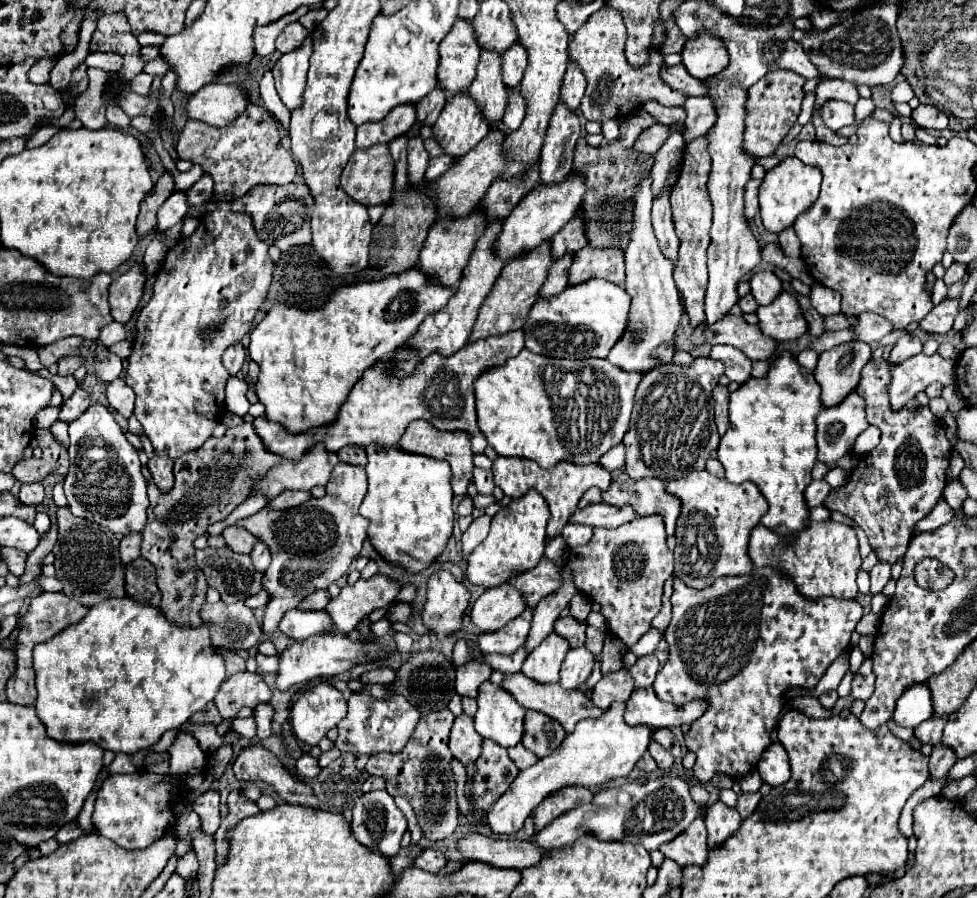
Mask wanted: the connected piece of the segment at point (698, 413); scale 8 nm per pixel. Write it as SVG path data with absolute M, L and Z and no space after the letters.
M696 358L692 366L666 364L644 376L636 390L630 428L624 436L624 472L634 478L682 478L692 470L702 470L708 456L718 448L720 436L714 424L712 390L724 374L724 366L712 358Z

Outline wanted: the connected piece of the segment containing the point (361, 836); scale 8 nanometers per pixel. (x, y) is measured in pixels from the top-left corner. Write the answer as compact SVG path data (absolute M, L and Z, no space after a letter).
M374 790L364 794L354 810L352 810L352 832L360 844L368 846L370 850L378 850L384 856L396 856L400 852L400 840L406 832L406 818L402 810L396 806L394 798L386 790Z

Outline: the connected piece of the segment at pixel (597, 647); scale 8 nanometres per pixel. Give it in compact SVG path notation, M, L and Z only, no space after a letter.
M588 626L588 630L586 630L586 644L584 646L596 656L596 654L602 652L602 644L604 644L604 632L594 628L594 626Z

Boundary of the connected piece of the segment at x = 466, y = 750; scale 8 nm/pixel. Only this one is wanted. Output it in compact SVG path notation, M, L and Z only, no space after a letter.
M458 716L450 730L450 750L454 758L458 758L462 764L476 762L480 756L482 736L474 730L474 718L472 716Z

